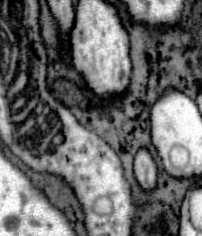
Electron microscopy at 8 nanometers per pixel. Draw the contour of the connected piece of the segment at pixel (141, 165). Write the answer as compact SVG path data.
M139 149L135 155L135 179L143 191L153 191L157 187L157 165L147 149Z

